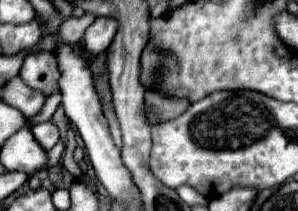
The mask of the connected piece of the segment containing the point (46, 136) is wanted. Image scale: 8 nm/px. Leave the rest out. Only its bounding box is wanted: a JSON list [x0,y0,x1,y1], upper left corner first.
[32,122,60,150]

